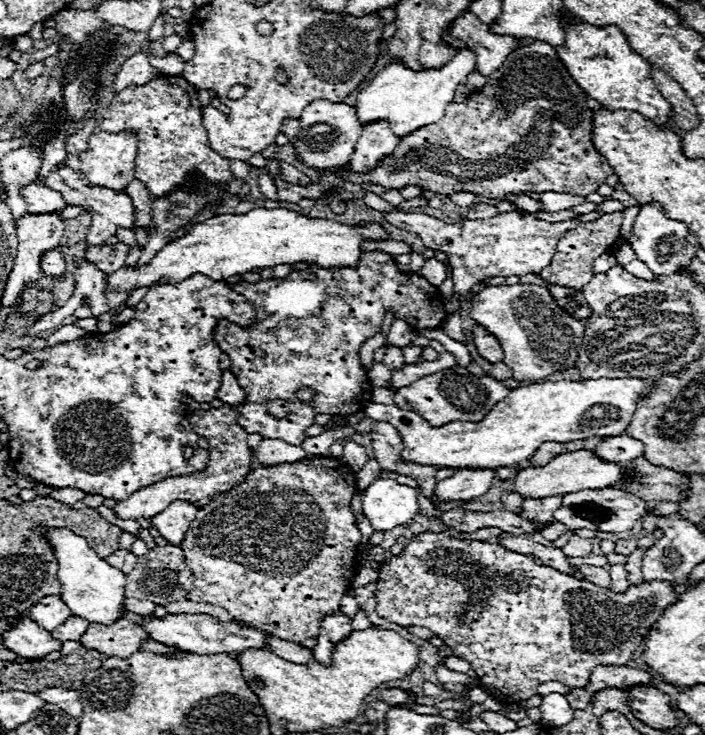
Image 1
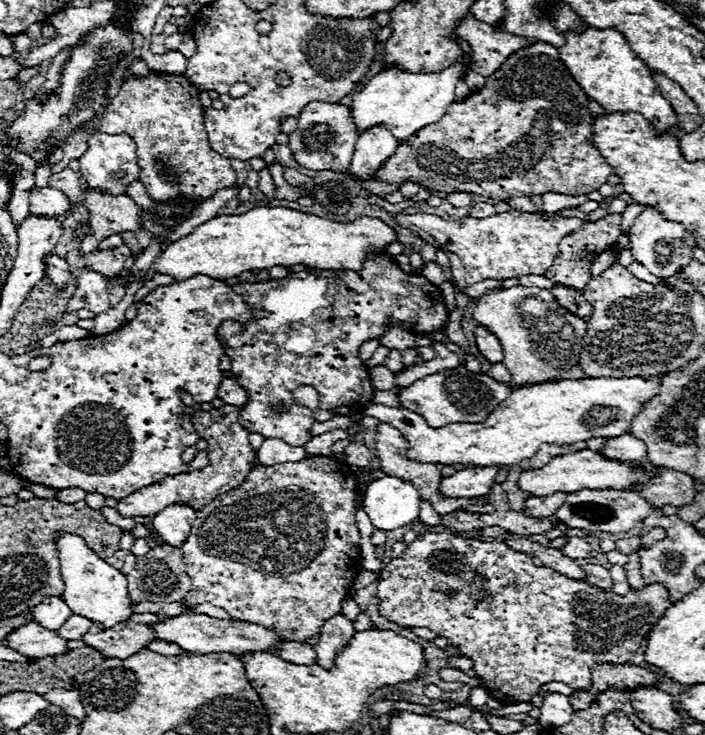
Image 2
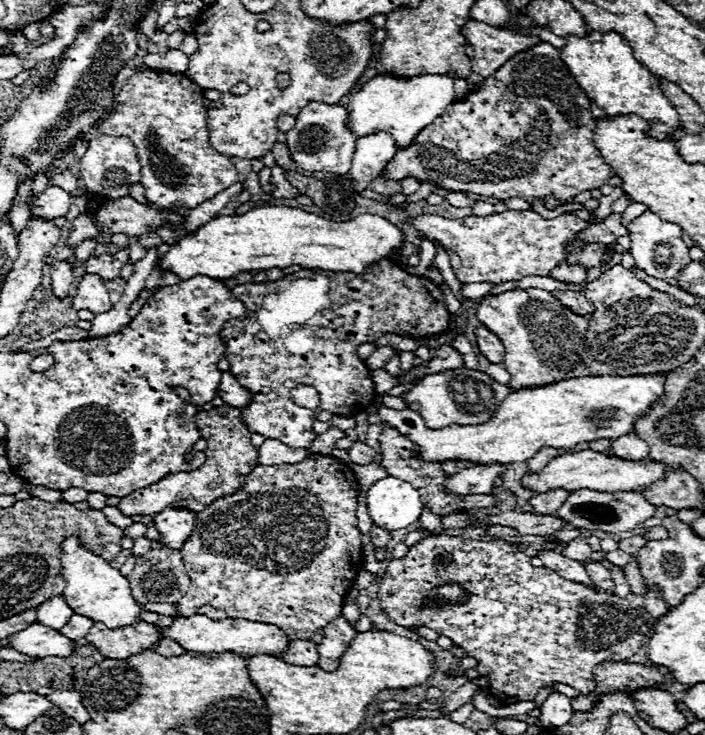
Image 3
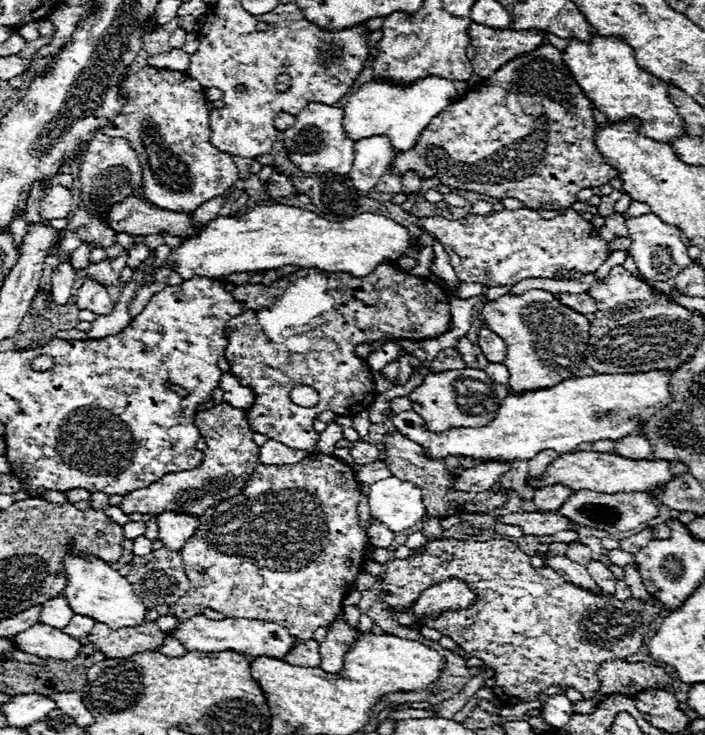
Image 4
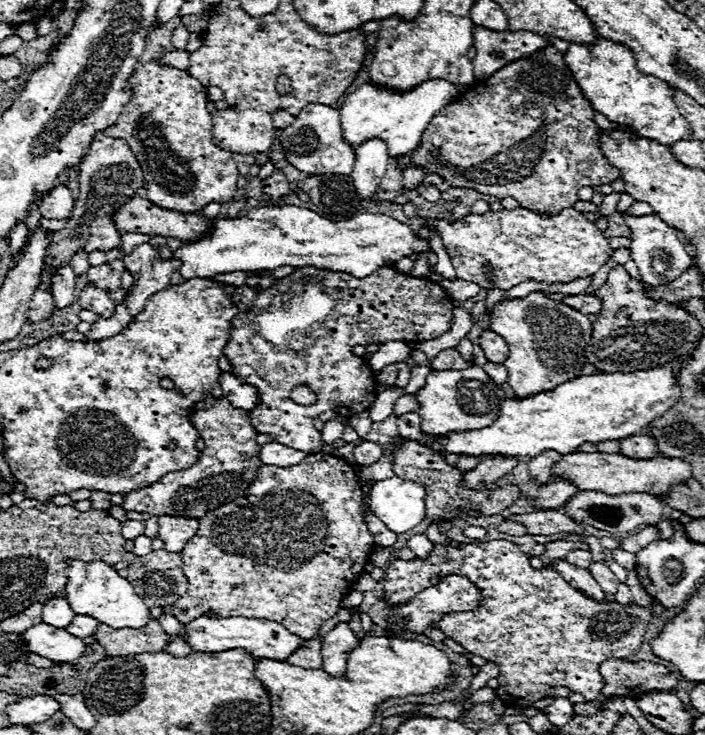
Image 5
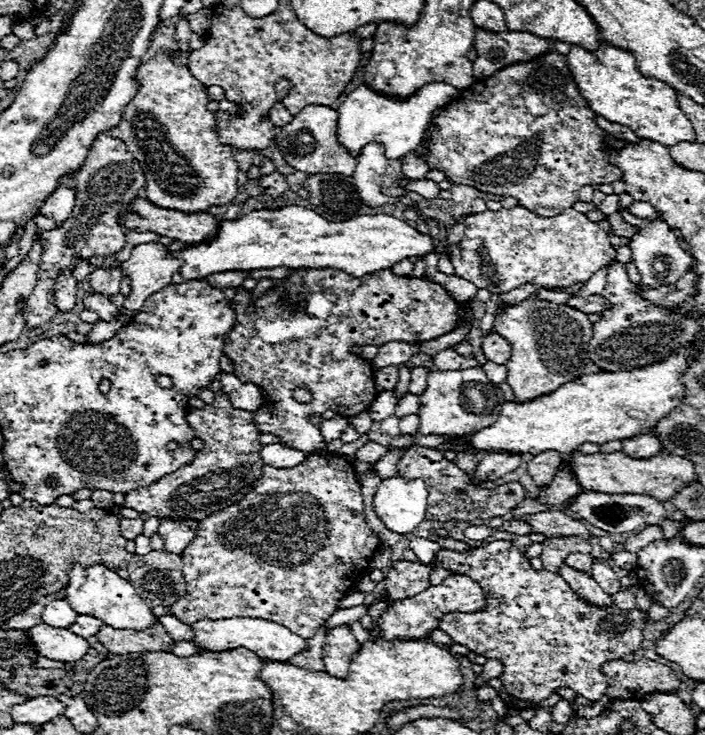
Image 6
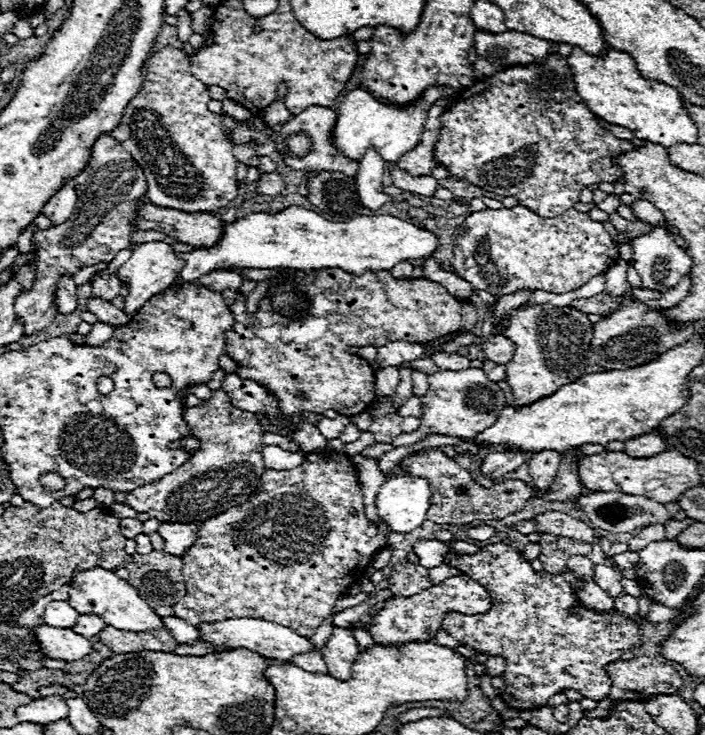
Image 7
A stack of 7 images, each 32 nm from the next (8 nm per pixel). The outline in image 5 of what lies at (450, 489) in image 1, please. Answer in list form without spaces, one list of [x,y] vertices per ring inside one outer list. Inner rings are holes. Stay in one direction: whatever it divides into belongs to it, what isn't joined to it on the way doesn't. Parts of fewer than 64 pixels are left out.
[[[488,456],[488,458],[480,460],[474,470],[464,472],[462,486],[470,488],[470,490],[484,490],[490,484],[494,484],[498,478],[508,474],[516,464],[518,464],[518,460],[510,460],[510,458],[502,458],[502,456],[494,456],[494,458]]]

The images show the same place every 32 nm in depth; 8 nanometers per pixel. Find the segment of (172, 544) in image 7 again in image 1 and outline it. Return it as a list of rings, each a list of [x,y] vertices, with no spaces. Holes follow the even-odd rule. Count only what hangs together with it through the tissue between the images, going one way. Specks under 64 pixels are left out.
[[[178,500],[178,504],[170,504],[166,512],[154,516],[152,524],[160,532],[160,536],[168,540],[168,544],[180,546],[196,512],[198,508],[194,508],[194,504],[186,504],[186,500]]]

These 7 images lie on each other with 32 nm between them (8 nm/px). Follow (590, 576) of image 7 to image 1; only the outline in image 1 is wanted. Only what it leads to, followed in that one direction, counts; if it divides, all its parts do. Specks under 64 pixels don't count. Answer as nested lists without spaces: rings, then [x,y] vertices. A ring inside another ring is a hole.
[[[570,536],[570,540],[562,546],[562,552],[566,552],[566,556],[586,556],[590,548],[592,548],[590,540],[580,536]]]

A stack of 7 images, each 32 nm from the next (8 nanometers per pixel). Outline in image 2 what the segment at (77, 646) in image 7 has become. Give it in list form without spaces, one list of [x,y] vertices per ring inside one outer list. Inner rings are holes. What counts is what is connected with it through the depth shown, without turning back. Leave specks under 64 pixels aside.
[[[34,620],[30,624],[24,624],[22,628],[16,628],[16,632],[10,632],[4,644],[28,658],[64,654],[66,650],[66,640],[58,638],[52,630],[42,628]]]

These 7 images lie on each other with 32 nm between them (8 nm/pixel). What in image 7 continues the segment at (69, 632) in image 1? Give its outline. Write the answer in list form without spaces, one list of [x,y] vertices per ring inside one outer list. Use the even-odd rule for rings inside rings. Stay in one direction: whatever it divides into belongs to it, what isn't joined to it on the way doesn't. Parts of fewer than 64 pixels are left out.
[[[84,614],[84,616],[78,616],[76,624],[74,624],[74,632],[78,632],[80,636],[96,636],[102,628],[104,628],[104,620],[98,618],[98,616],[92,616],[92,614]]]

